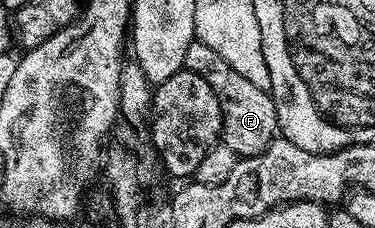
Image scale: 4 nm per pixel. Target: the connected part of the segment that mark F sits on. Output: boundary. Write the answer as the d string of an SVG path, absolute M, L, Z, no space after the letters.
M195 40L187 49L183 69L193 70L210 88L214 88L214 96L218 96L220 111L224 114L224 128L222 131L223 145L228 146L240 158L249 158L261 154L263 150L277 137L276 105L271 93L262 88L257 88L246 76L234 72L214 48Z

